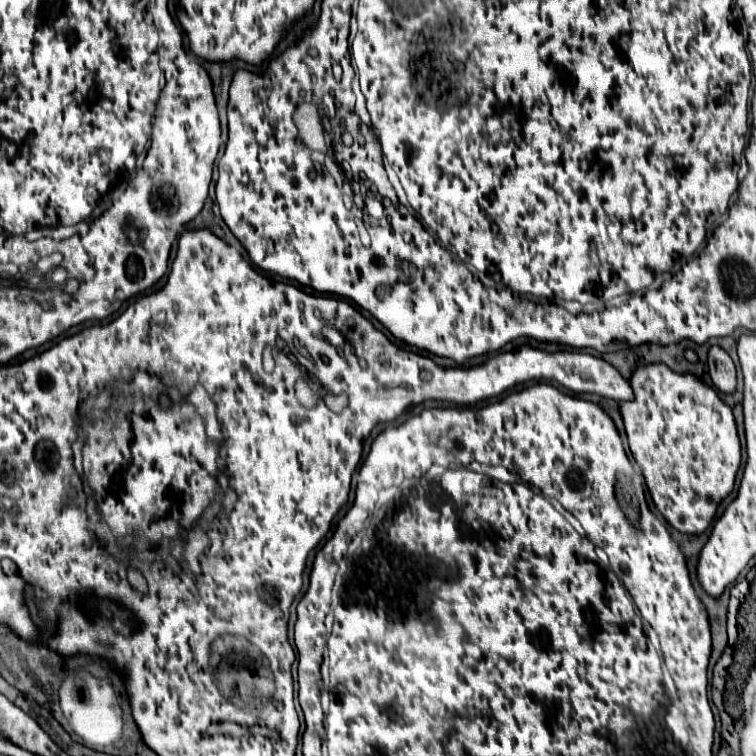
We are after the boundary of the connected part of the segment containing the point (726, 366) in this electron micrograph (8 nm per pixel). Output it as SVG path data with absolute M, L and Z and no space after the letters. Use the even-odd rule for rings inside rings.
M712 346L708 352L708 372L714 386L722 394L734 394L736 390L736 368L732 358L720 348Z

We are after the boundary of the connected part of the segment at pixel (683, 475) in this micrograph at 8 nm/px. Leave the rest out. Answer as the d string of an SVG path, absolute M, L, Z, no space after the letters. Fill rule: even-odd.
M664 364L642 366L632 374L632 402L620 402L620 414L624 418L630 450L646 478L650 496L658 512L684 534L702 534L718 504L732 492L734 478L740 468L740 438L732 410L720 400L720 396L692 374L676 374Z

